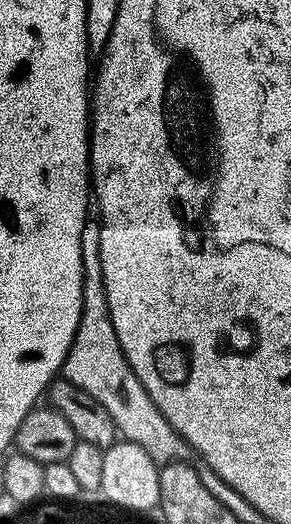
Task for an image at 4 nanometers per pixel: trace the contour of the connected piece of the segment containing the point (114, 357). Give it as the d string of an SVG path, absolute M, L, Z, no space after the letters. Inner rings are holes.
M88 220L81 231L81 259L83 260L83 310L81 323L77 327L77 335L71 344L69 355L65 359L61 373L66 380L71 381L81 391L89 391L115 424L115 432L124 441L137 443L149 459L162 467L172 461L196 460L197 454L192 445L171 426L169 419L161 415L157 403L145 391L141 379L129 367L129 359L121 351L121 343L117 341L117 331L113 331L113 319L109 315L107 292L101 273L101 231L98 220Z

